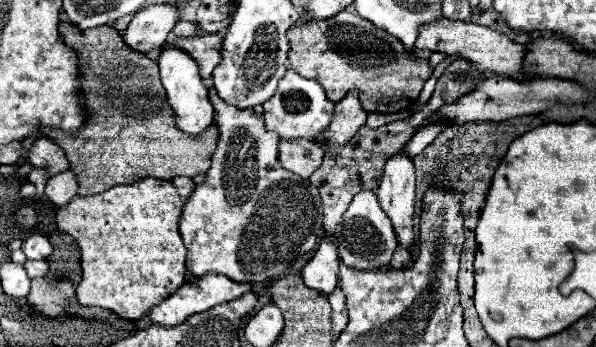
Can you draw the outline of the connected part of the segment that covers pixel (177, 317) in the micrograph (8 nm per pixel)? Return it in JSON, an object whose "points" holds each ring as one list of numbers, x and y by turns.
{"points":[[209,272,205,274,203,278,197,278,195,282,187,282,183,284,173,296,169,296,167,300,163,300,161,304,157,304,149,316,141,318,141,322,137,322,137,328,147,328,149,324,161,324,161,326,177,326,181,322,185,322,185,318,189,318,191,314,197,314,197,312,203,312,203,310,209,310,217,304,223,304,223,302,231,302,231,300,237,300,241,298,245,292,251,290,251,284,237,284,217,272]]}

